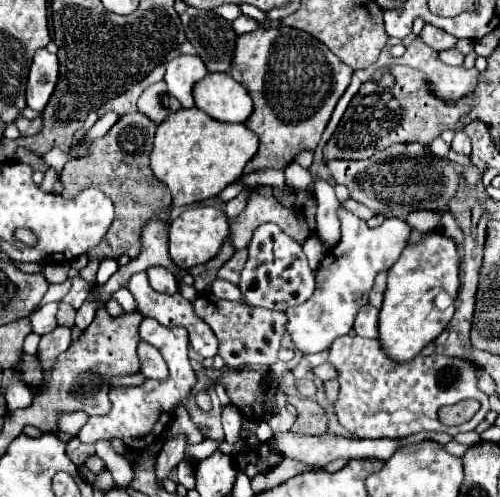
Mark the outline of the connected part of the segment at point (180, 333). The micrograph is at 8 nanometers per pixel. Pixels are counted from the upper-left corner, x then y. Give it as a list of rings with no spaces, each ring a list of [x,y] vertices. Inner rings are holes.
[[[144,318],[139,327],[141,339],[154,347],[162,354],[168,365],[168,377],[166,381],[146,379],[138,387],[126,387],[126,395],[112,395],[114,389],[110,389],[108,397],[112,401],[112,409],[108,415],[102,417],[90,417],[86,425],[76,435],[82,443],[94,443],[98,439],[122,439],[128,449],[140,451],[146,449],[166,427],[170,421],[170,415],[184,405],[184,401],[190,397],[194,385],[196,385],[196,373],[188,359],[188,333],[184,327],[164,327],[152,318]],[[150,435],[150,441],[142,441]]]

